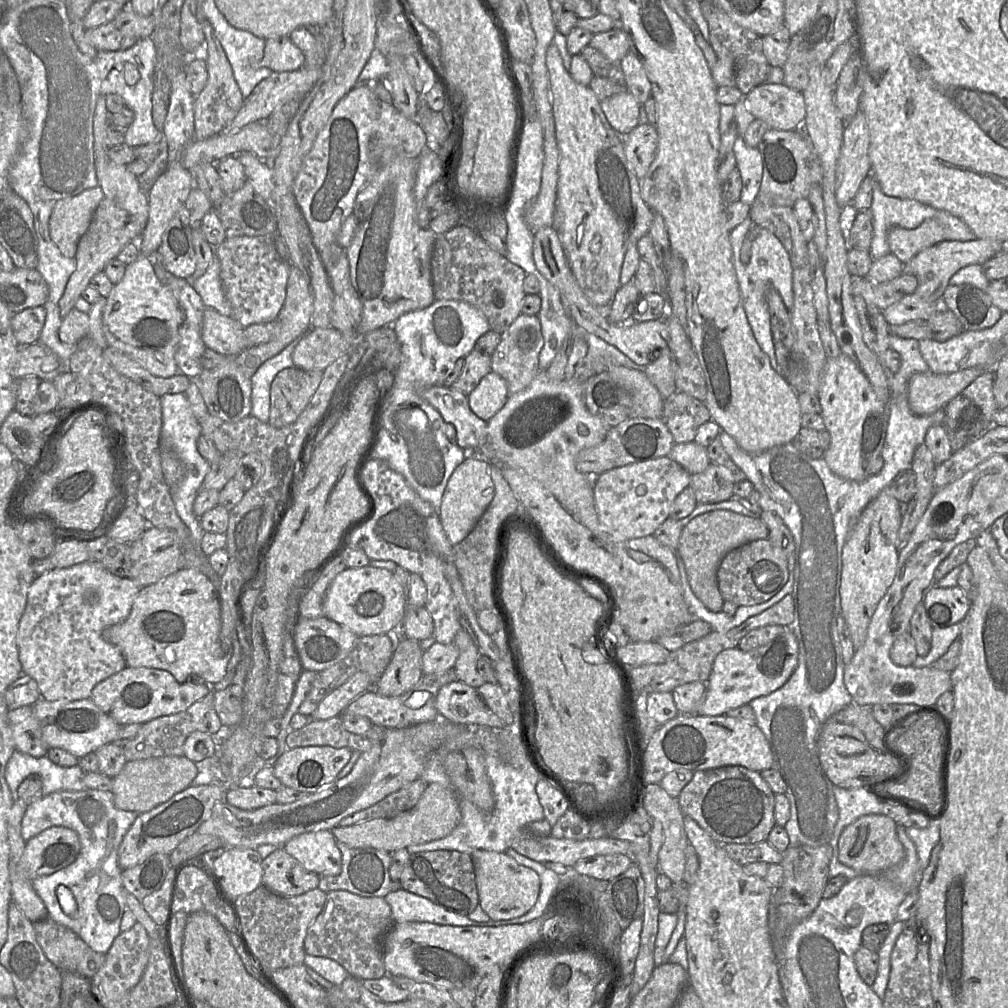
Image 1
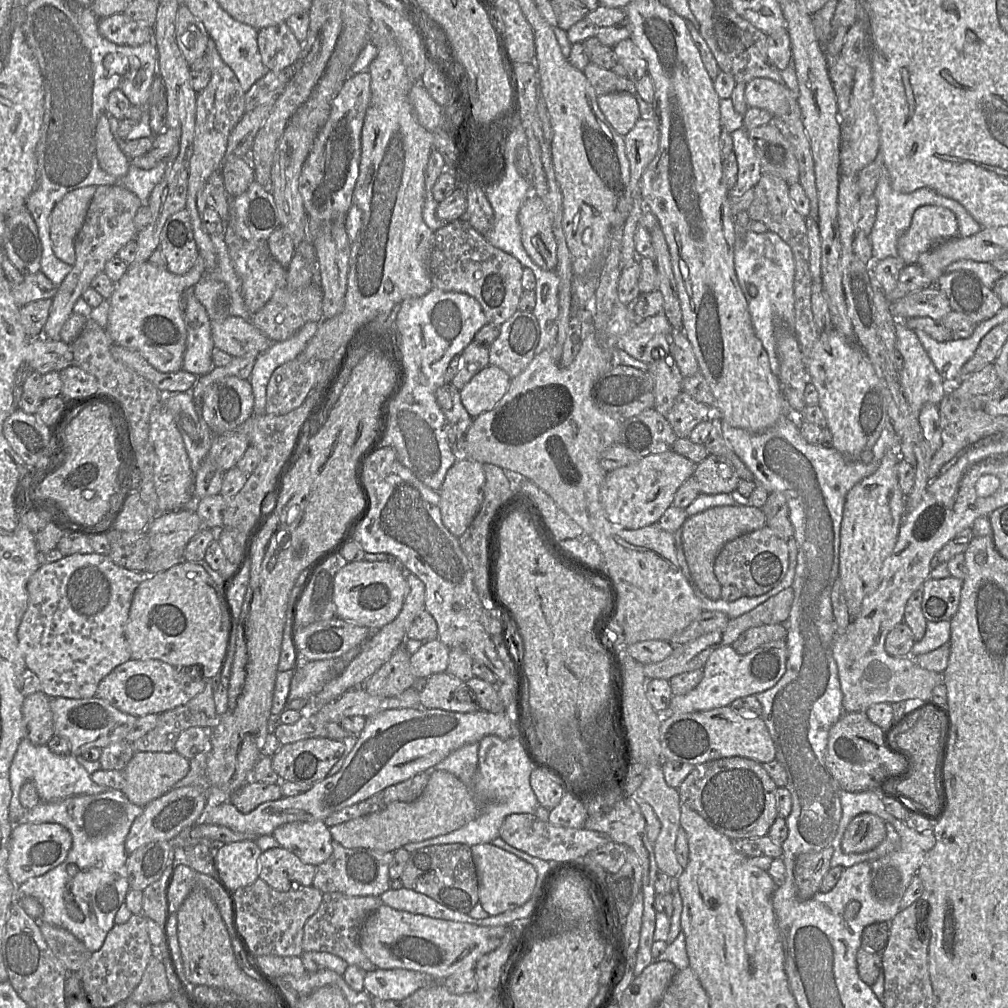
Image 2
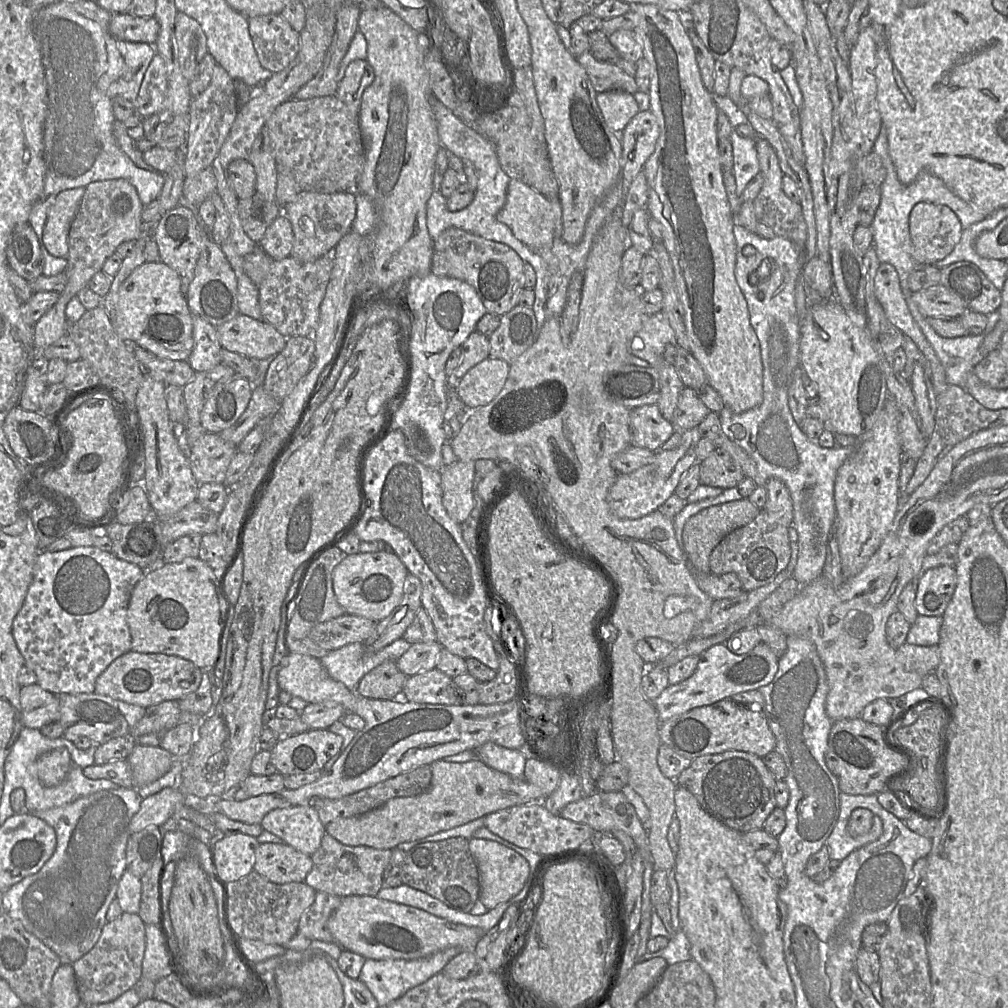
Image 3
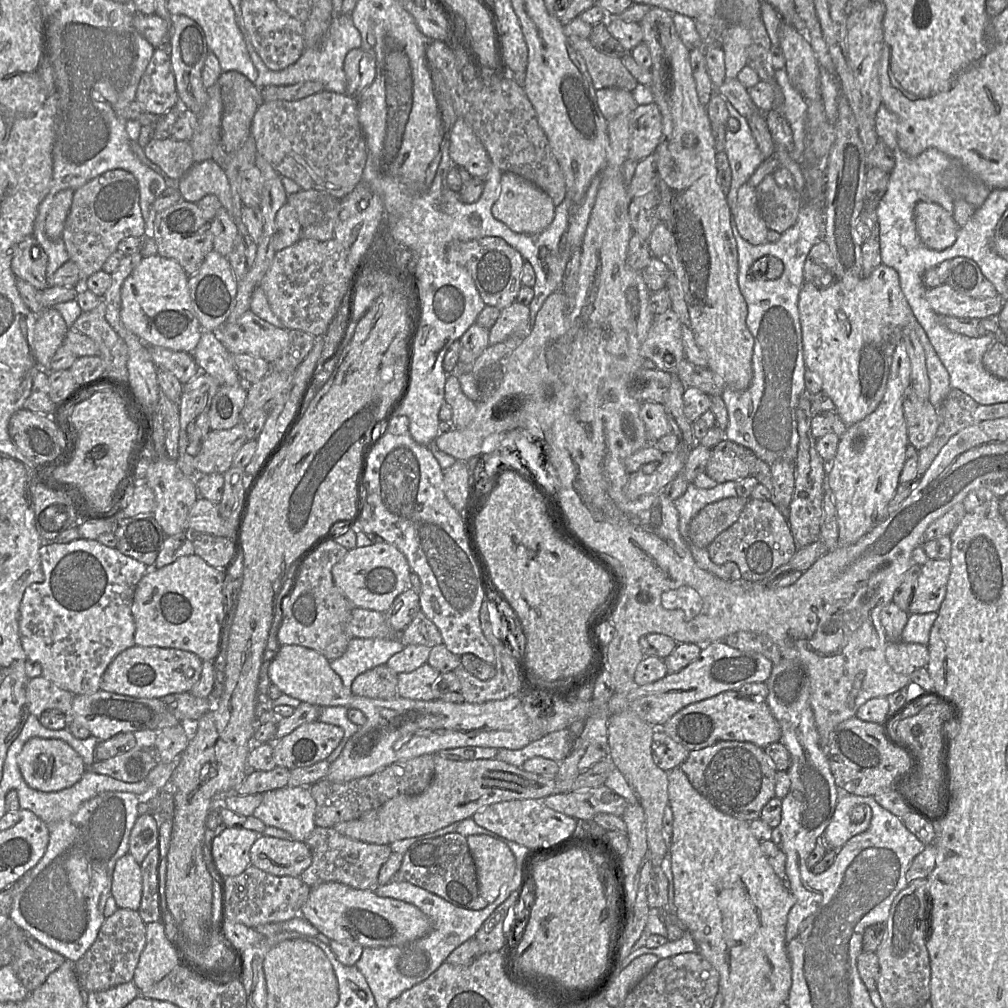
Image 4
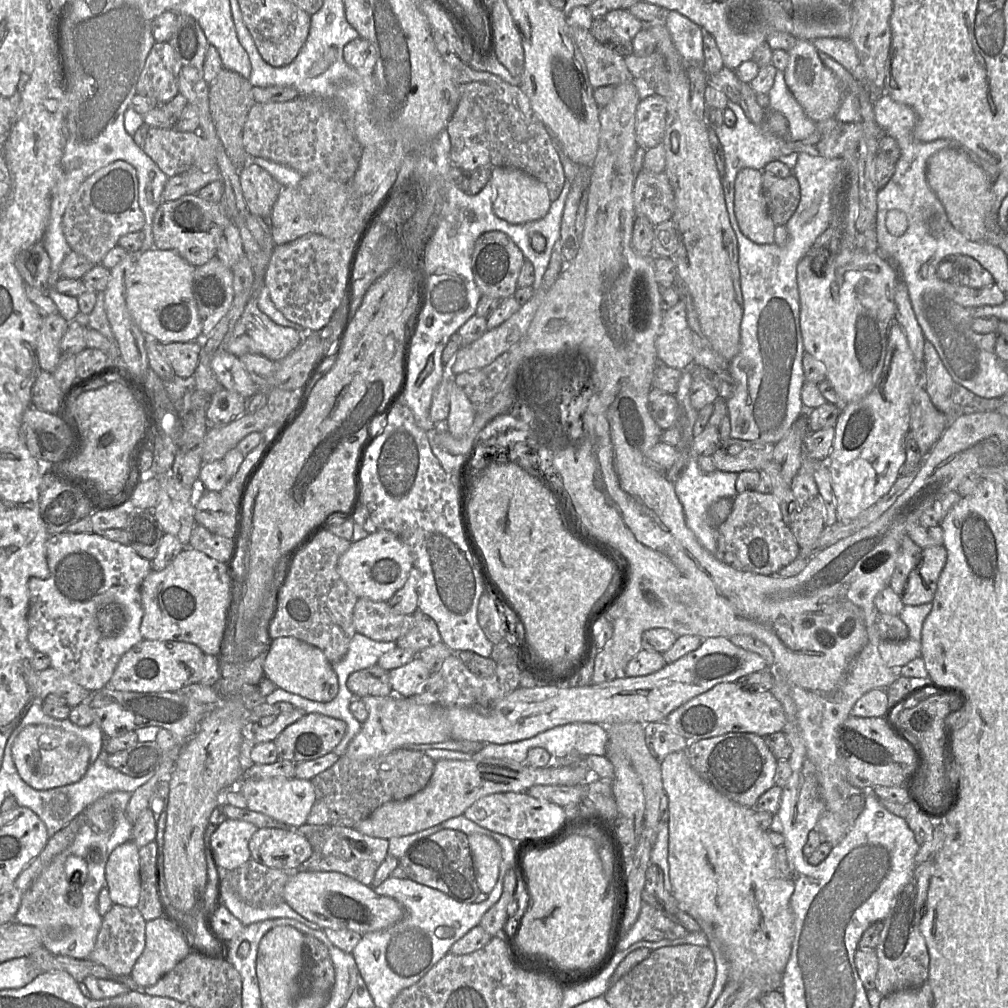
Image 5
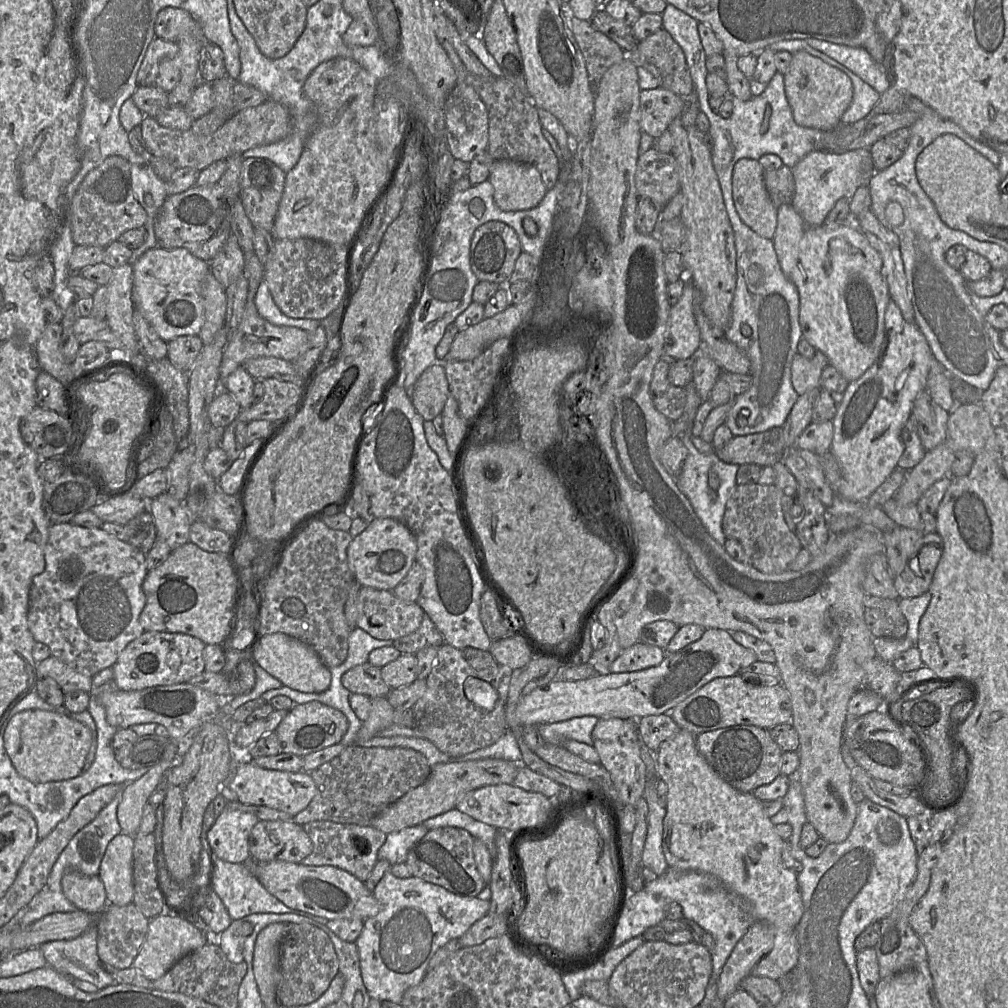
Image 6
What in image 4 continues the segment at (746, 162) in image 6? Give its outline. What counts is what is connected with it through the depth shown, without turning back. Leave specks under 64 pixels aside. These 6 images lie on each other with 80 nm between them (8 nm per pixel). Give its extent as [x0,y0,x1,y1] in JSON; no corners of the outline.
[732,183,768,245]

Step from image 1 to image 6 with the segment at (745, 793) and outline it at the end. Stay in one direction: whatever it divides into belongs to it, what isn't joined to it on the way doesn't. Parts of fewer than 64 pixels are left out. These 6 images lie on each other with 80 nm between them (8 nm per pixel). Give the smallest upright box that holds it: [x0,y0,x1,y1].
[696,725,782,793]

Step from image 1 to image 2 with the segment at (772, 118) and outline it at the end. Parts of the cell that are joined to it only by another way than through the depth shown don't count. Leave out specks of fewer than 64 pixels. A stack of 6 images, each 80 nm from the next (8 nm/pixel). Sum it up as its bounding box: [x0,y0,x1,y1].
[745,78,797,116]

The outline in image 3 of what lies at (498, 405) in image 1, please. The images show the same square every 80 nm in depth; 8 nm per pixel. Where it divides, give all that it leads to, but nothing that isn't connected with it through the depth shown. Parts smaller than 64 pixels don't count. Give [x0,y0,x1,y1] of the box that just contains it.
[455,356,508,410]

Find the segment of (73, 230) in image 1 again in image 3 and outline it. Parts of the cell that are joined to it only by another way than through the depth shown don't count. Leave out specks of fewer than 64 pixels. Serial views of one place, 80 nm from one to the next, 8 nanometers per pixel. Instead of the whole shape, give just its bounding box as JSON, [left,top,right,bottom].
[43,187,85,257]

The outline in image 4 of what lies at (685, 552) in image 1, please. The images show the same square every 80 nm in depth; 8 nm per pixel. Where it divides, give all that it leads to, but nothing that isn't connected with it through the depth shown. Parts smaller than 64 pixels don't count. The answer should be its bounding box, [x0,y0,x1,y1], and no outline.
[689,497,748,548]

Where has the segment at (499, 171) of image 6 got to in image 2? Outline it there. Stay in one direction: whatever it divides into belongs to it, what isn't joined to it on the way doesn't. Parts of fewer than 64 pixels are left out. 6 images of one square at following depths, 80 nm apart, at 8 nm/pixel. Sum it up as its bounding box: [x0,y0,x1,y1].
[518,194,558,271]

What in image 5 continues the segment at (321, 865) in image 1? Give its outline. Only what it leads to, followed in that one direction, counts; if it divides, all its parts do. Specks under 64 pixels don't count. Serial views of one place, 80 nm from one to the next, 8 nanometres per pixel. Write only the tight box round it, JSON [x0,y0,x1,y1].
[233,777,315,829]

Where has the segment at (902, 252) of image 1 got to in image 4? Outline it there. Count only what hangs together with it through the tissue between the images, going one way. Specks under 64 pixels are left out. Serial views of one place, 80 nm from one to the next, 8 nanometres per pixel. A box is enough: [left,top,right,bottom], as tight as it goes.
[914,202,960,251]

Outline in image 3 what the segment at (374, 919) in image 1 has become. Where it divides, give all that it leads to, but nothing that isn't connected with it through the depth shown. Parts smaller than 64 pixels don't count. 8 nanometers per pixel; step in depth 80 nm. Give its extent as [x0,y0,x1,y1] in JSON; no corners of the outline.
[298,891,341,943]

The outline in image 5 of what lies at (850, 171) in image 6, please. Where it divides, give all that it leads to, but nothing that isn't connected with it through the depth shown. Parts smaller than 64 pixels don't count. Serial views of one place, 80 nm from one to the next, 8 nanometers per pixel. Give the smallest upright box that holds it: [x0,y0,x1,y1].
[787,152,840,257]

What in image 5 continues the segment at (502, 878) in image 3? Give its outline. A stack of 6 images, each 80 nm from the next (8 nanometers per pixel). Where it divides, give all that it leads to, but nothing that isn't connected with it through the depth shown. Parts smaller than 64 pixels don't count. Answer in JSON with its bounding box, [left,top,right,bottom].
[468,834,502,894]

